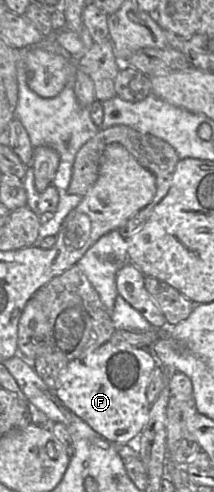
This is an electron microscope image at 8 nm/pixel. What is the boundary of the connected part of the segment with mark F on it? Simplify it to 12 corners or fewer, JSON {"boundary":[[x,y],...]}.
{"boundary":[[109,341],[69,361],[54,393],[112,443],[148,422],[156,364]]}

